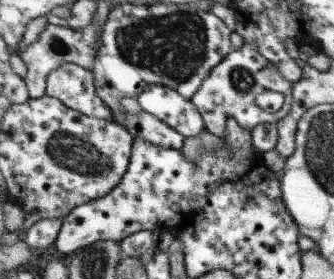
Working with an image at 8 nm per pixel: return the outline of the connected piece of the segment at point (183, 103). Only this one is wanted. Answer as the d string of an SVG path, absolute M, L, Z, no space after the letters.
M154 84L137 97L146 112L153 114L180 132L185 138L196 138L206 129L204 116L190 99L184 98L170 86Z

